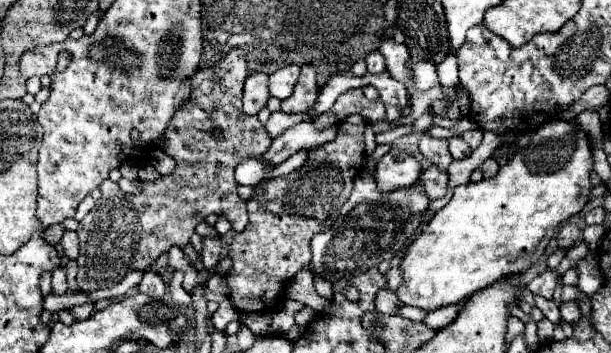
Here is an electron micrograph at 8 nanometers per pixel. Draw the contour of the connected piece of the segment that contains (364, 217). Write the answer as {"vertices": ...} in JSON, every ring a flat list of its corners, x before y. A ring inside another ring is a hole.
{"vertices":[[358,174,354,190,340,210,340,218,330,230,312,238,312,272,336,282,340,278,350,278,358,272,370,270,384,260,392,260,420,230,428,204,430,200,420,184,380,192,372,174]]}

